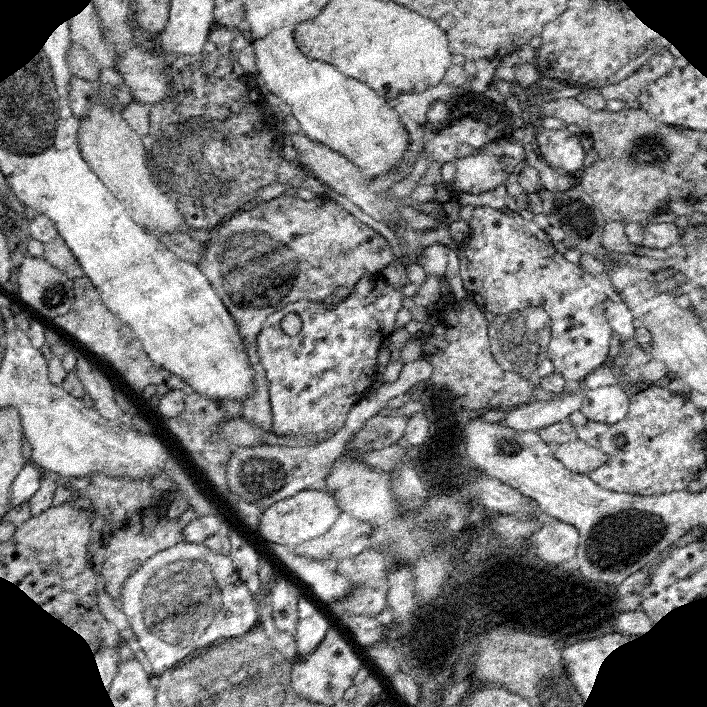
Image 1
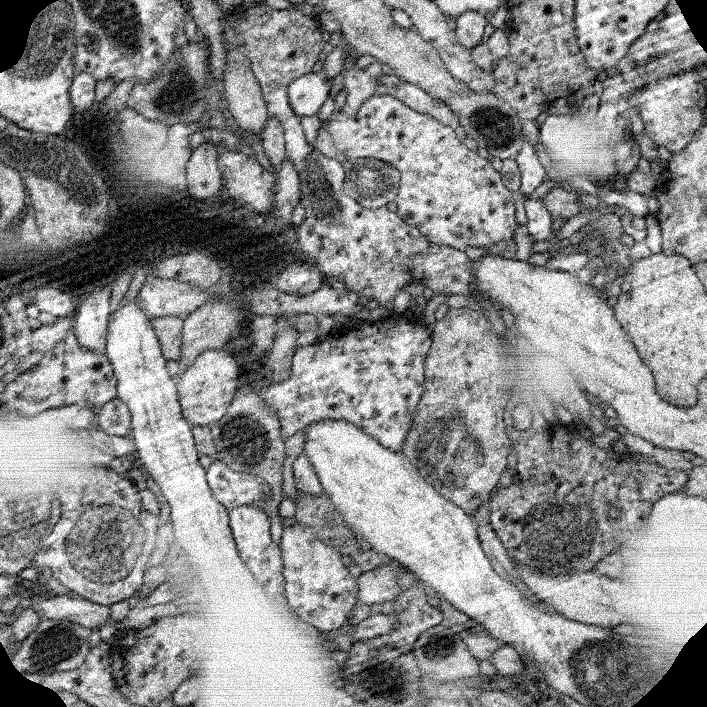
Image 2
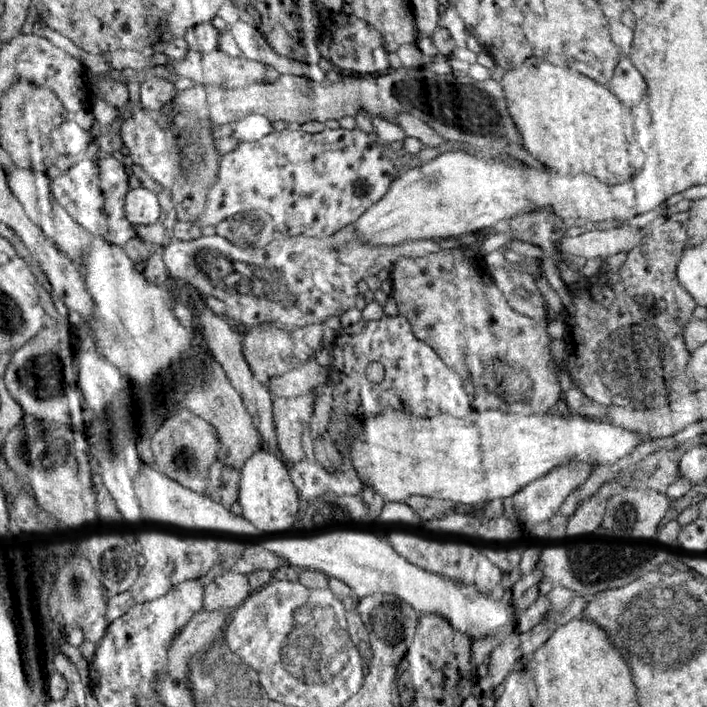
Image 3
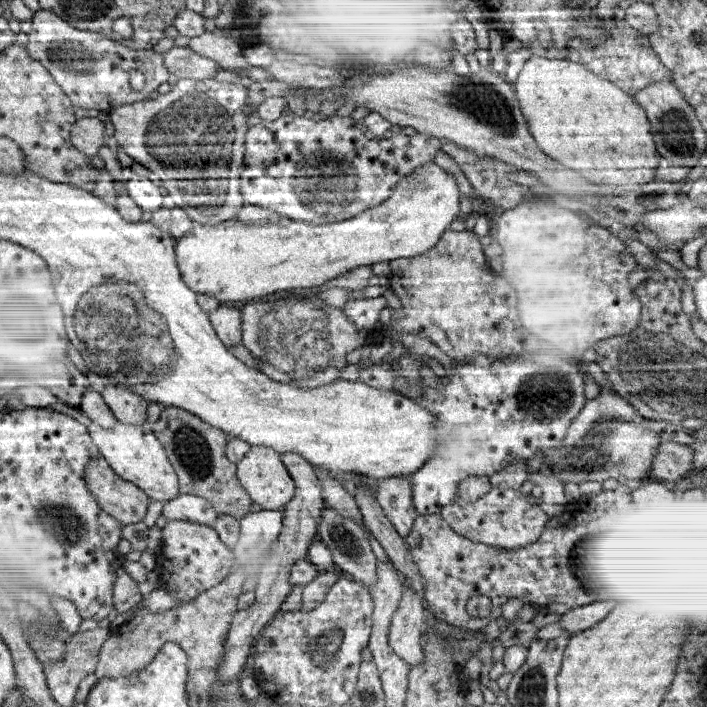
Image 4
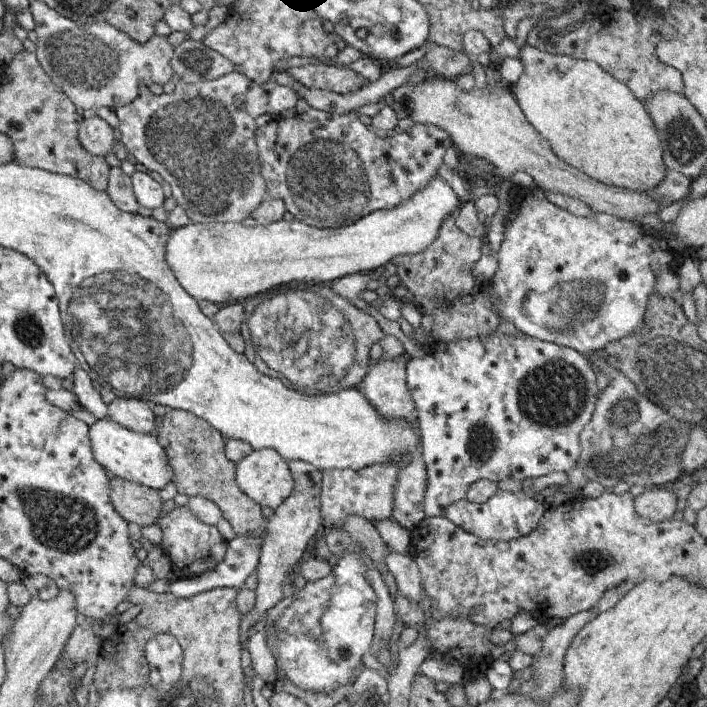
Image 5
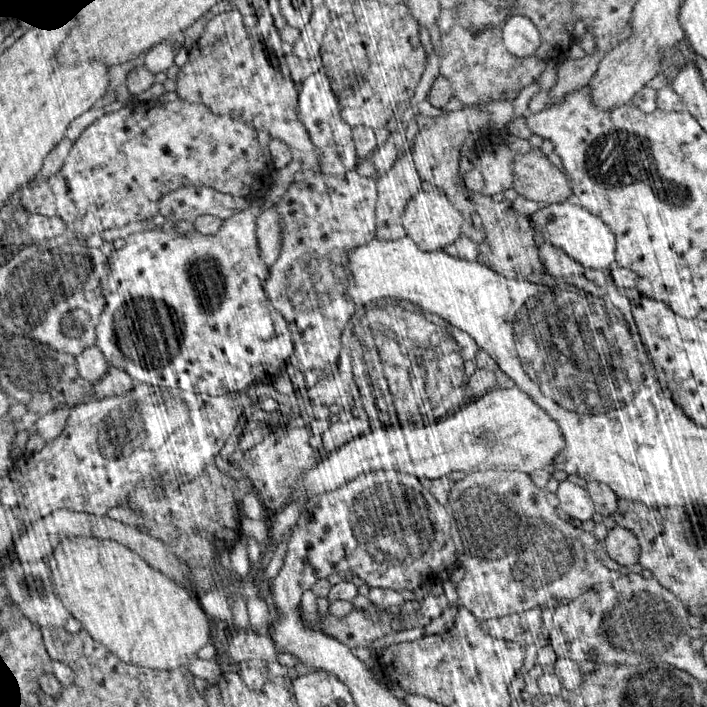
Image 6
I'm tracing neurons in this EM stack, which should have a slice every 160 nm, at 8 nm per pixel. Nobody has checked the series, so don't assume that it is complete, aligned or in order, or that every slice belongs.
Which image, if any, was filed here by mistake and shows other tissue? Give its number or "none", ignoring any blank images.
none

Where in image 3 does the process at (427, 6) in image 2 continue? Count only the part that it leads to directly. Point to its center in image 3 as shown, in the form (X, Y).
(218, 68)

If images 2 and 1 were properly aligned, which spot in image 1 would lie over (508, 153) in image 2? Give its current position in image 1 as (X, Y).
(546, 200)

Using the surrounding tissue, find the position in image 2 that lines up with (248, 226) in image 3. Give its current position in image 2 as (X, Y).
(374, 181)

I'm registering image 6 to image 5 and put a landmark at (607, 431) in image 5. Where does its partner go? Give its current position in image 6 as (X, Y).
(94, 299)

